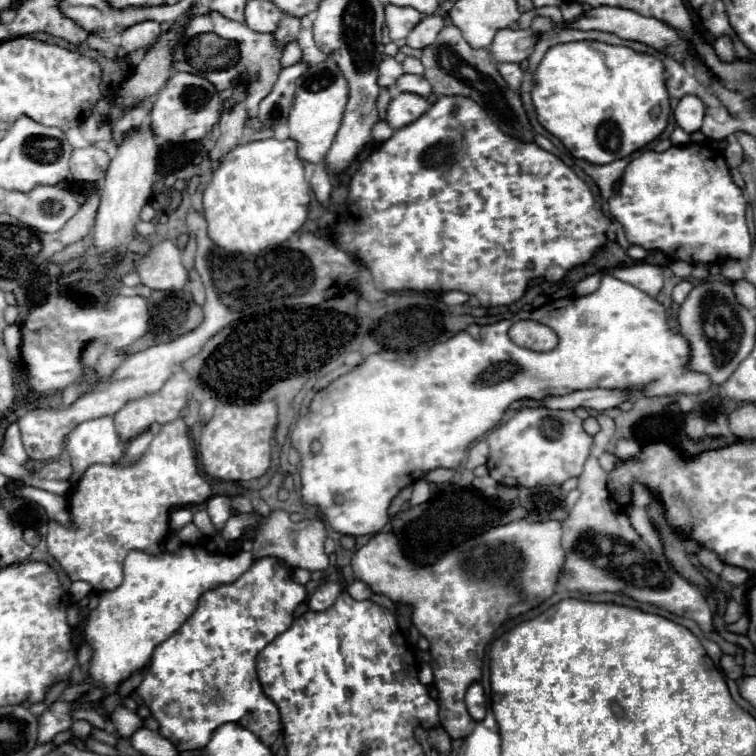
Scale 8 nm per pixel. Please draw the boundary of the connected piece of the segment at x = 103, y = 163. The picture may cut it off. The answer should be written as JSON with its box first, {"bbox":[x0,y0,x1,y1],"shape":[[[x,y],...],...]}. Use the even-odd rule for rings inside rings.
{"bbox":[70,146,110,182],"shape":[[[98,146],[78,148],[72,152],[70,172],[72,172],[72,178],[78,182],[96,182],[104,178],[108,164],[110,164],[108,152],[100,150]]]}

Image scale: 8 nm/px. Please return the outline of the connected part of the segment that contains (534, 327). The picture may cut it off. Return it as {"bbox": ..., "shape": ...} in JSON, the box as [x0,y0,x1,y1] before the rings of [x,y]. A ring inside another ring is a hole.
{"bbox":[510,320,558,352],"shape":[[[518,320],[510,326],[510,338],[514,344],[534,350],[534,352],[548,352],[558,344],[558,336],[552,328],[536,322],[536,320]]]}

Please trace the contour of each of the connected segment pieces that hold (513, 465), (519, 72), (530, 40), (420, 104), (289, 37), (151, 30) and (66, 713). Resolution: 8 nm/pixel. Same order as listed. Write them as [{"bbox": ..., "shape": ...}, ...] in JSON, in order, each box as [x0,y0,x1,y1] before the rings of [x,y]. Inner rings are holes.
[{"bbox":[486,406,592,486],"shape":[[[544,406],[522,408],[508,422],[490,430],[486,436],[490,446],[490,476],[504,486],[550,486],[564,484],[572,476],[580,476],[590,456],[592,436],[582,428],[582,420],[572,410],[550,410]]]},{"bbox":[498,64,524,92],"shape":[[[498,64],[498,70],[502,72],[502,78],[510,84],[510,88],[518,92],[524,76],[524,70],[520,68],[520,64]]]},{"bbox":[490,28,536,62],"shape":[[[504,28],[492,40],[490,52],[498,62],[522,62],[530,56],[536,44],[536,34],[532,30]]]},{"bbox":[386,92,430,130],"shape":[[[400,92],[390,100],[386,120],[396,130],[420,118],[428,108],[430,108],[430,102],[426,98],[410,92]]]},{"bbox":[274,14,300,46],"shape":[[[284,14],[282,22],[280,22],[280,26],[278,26],[278,32],[274,32],[276,46],[286,46],[288,42],[296,40],[298,30],[300,30],[300,18],[290,16],[290,14]]]},{"bbox":[122,22,162,52],"shape":[[[138,22],[122,32],[122,50],[124,52],[134,52],[134,48],[146,48],[152,46],[162,34],[162,28],[158,22]]]},{"bbox":[38,700,72,744],"shape":[[[58,700],[54,702],[48,712],[44,712],[40,716],[40,728],[38,728],[38,744],[46,744],[50,742],[58,732],[68,730],[72,724],[70,718],[70,704]]]}]

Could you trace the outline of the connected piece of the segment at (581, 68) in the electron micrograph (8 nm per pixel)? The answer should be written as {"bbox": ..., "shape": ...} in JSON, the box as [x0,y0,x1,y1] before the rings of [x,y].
{"bbox":[532,42,670,164],"shape":[[[570,42],[550,48],[536,68],[532,102],[538,114],[538,122],[554,134],[574,158],[588,160],[592,164],[610,164],[626,158],[642,146],[650,144],[668,122],[670,104],[664,84],[664,66],[650,54],[638,54],[626,46],[612,46],[598,42]]]}

